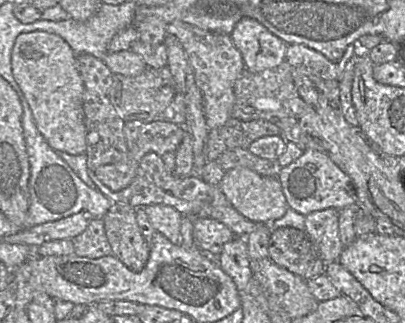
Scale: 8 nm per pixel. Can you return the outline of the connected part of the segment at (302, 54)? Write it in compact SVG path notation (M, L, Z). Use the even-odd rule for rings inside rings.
M290 44L287 46L285 60L305 76L340 81L345 66L354 52L355 46L350 44L340 60L333 62L306 45Z

